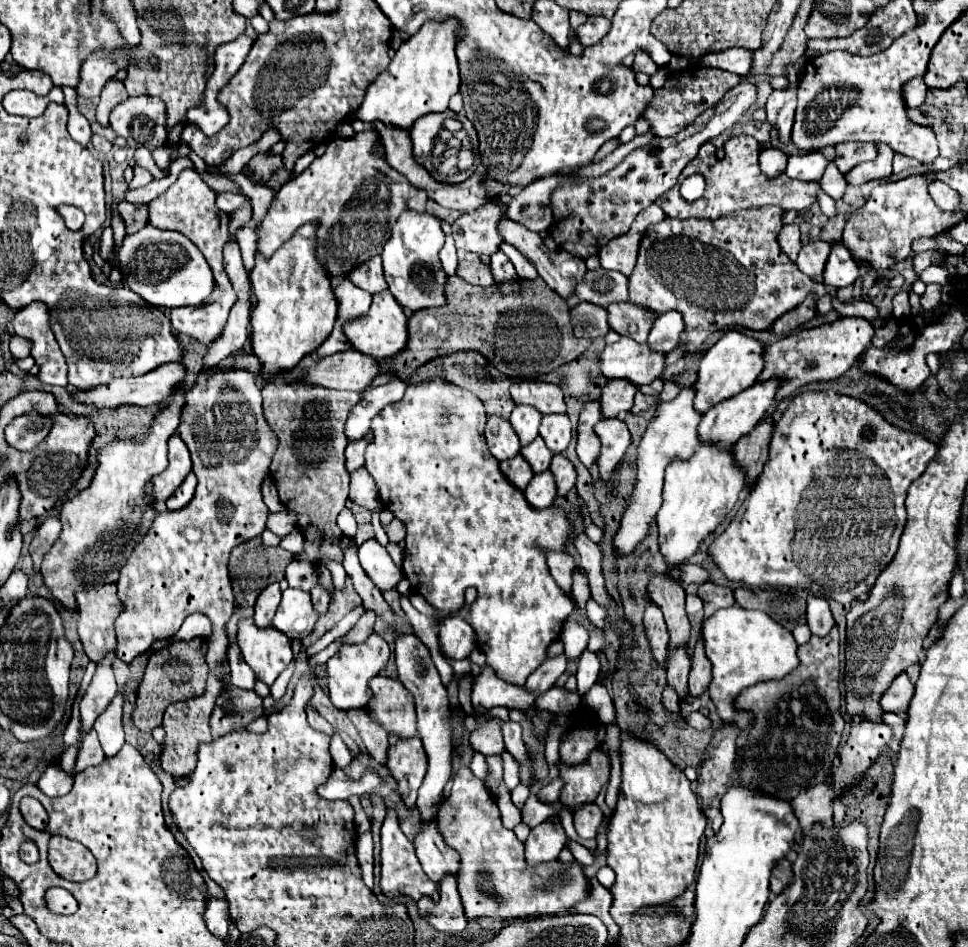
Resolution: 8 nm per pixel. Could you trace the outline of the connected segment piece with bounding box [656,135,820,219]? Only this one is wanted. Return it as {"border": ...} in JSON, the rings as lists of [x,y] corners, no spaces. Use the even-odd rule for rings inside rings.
{"border":[[[738,135],[738,137],[730,137],[724,143],[724,159],[718,159],[714,153],[714,145],[712,143],[704,143],[700,147],[700,153],[690,161],[690,167],[686,167],[678,179],[678,183],[666,191],[660,199],[656,199],[656,205],[662,207],[662,211],[668,217],[674,219],[718,219],[722,215],[728,215],[730,211],[736,209],[752,209],[752,207],[764,207],[764,205],[776,205],[784,211],[794,209],[794,211],[804,211],[810,209],[810,205],[816,201],[816,191],[818,191],[818,183],[802,183],[798,179],[790,179],[786,173],[778,175],[778,177],[768,177],[760,171],[758,167],[758,153],[760,153],[760,145],[754,137],[748,135]],[[690,175],[704,175],[706,179],[706,191],[698,201],[688,203],[682,195],[680,195],[680,183],[690,177]]]}

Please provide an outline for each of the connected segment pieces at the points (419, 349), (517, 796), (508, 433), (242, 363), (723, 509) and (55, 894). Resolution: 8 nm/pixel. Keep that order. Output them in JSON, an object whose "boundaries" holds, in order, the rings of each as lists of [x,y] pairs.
{"boundaries":[[[[448,277],[446,307],[426,309],[408,321],[410,343],[402,355],[396,355],[382,371],[396,371],[402,379],[410,379],[418,367],[432,359],[454,355],[460,351],[476,351],[484,355],[508,379],[538,379],[560,365],[580,357],[590,341],[576,339],[570,325],[568,303],[542,279],[516,279],[492,287],[476,287],[460,277]]],[[[519,783],[511,793],[511,800],[518,809],[522,810],[529,794],[530,789],[528,786]]],[[[490,415],[486,423],[486,443],[490,453],[498,461],[506,461],[514,455],[520,453],[520,443],[518,437],[514,435],[514,429],[510,427],[508,421],[504,421],[498,415]]],[[[246,345],[246,355],[238,355],[238,359],[234,359],[234,367],[246,367],[252,375],[260,375],[260,363],[248,349],[250,345]]],[[[698,447],[696,453],[686,463],[672,463],[666,469],[666,483],[664,483],[664,503],[656,515],[658,525],[658,547],[666,561],[668,573],[672,569],[680,569],[700,547],[700,543],[716,531],[716,527],[726,519],[734,503],[738,501],[738,495],[744,487],[744,471],[734,465],[732,455],[722,455],[722,451],[714,447]]],[[[50,887],[46,891],[46,905],[52,913],[60,913],[60,915],[68,915],[78,909],[78,901],[62,887]]]]}

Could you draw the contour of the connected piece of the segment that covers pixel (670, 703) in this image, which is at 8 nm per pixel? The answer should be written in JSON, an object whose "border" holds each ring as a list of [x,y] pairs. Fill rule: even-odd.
{"border":[[[666,685],[666,689],[664,689],[662,703],[664,703],[664,707],[666,707],[670,713],[678,713],[678,711],[680,711],[680,705],[678,705],[678,695],[676,695],[676,691],[674,691],[670,685]]]}

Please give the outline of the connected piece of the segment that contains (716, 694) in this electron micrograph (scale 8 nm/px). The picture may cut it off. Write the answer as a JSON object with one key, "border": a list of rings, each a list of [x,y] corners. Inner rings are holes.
{"border":[[[738,605],[716,611],[712,617],[702,621],[700,635],[704,639],[706,657],[712,663],[712,681],[708,689],[710,697],[722,719],[740,719],[738,727],[746,727],[750,715],[734,715],[730,699],[734,699],[738,691],[744,691],[760,681],[782,679],[794,667],[798,667],[798,645],[792,633],[762,611],[748,611]]]}

